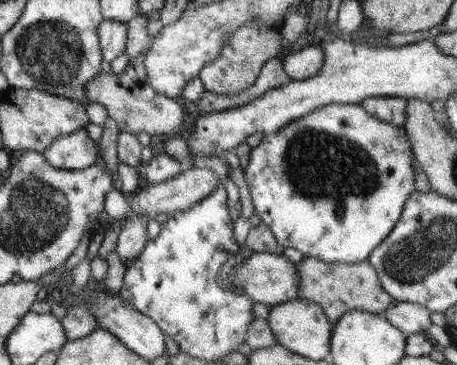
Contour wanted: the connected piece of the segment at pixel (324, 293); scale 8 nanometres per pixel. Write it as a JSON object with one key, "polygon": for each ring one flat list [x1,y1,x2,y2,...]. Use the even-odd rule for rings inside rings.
{"polygon":[[306,257,297,264,299,285,299,299,309,300,321,306,327,319,335,324,343,313,351,309,361,309,369,313,384,315,387,307,393,307,397,300,391,297,381,286,377,271,367,261,359,263,327,263,317,258]]}

